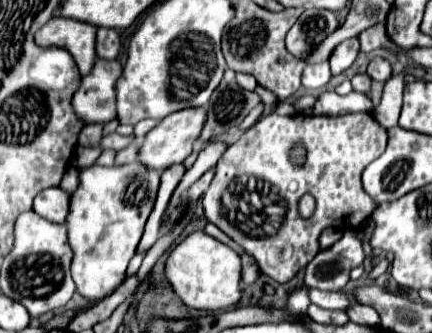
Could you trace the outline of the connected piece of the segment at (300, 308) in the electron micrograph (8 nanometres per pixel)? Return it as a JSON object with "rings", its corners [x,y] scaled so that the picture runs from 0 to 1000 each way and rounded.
{"rings":[[[699,859],[694,871],[685,871],[676,889],[671,889],[671,901],[667,901],[667,931],[676,937],[676,943],[708,943],[708,931],[713,931],[713,913],[718,913],[718,901],[713,901],[713,883],[708,883],[708,859]]]}

